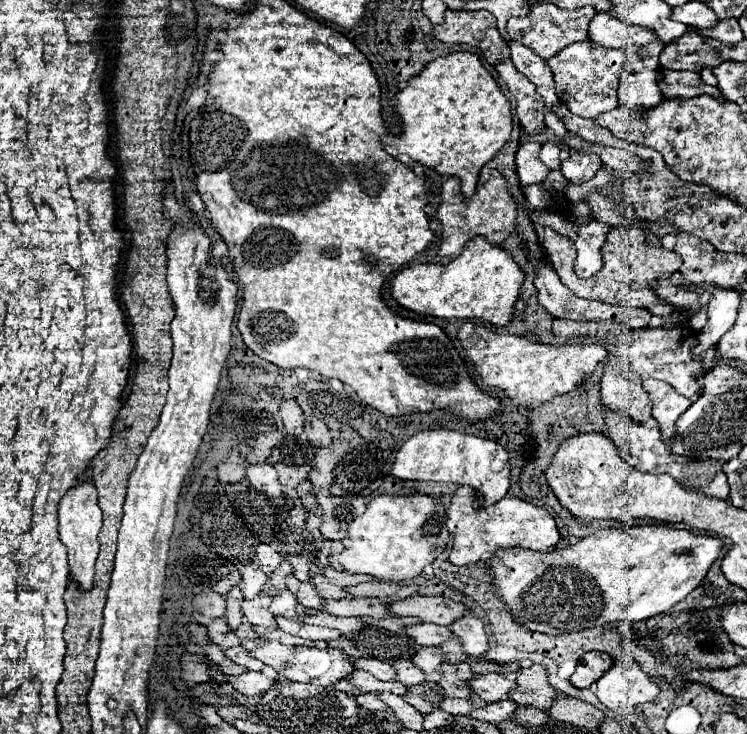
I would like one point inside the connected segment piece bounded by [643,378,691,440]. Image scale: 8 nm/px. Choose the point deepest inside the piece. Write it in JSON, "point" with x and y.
{"point":[667,405]}

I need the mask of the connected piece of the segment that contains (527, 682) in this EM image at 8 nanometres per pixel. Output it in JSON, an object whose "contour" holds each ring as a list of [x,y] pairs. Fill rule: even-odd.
{"contour":[[[529,666],[511,674],[515,680],[515,688],[509,690],[509,698],[519,706],[533,706],[539,710],[549,708],[549,700],[557,696],[547,682],[547,668],[545,666]]]}

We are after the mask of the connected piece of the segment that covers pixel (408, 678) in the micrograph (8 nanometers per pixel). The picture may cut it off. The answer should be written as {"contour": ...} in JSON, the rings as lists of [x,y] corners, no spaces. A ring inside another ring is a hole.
{"contour":[[[397,660],[391,664],[397,670],[397,682],[405,684],[405,686],[413,686],[417,682],[423,682],[425,678],[421,676],[421,672],[417,672],[413,668],[413,664],[409,664],[409,660]]]}

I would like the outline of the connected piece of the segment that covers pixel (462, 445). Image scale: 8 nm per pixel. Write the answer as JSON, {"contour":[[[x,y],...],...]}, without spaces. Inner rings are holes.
{"contour":[[[423,430],[411,436],[393,464],[393,476],[399,480],[435,480],[451,484],[467,484],[475,490],[477,502],[491,506],[499,502],[509,490],[509,462],[507,452],[493,440],[457,430]]]}

